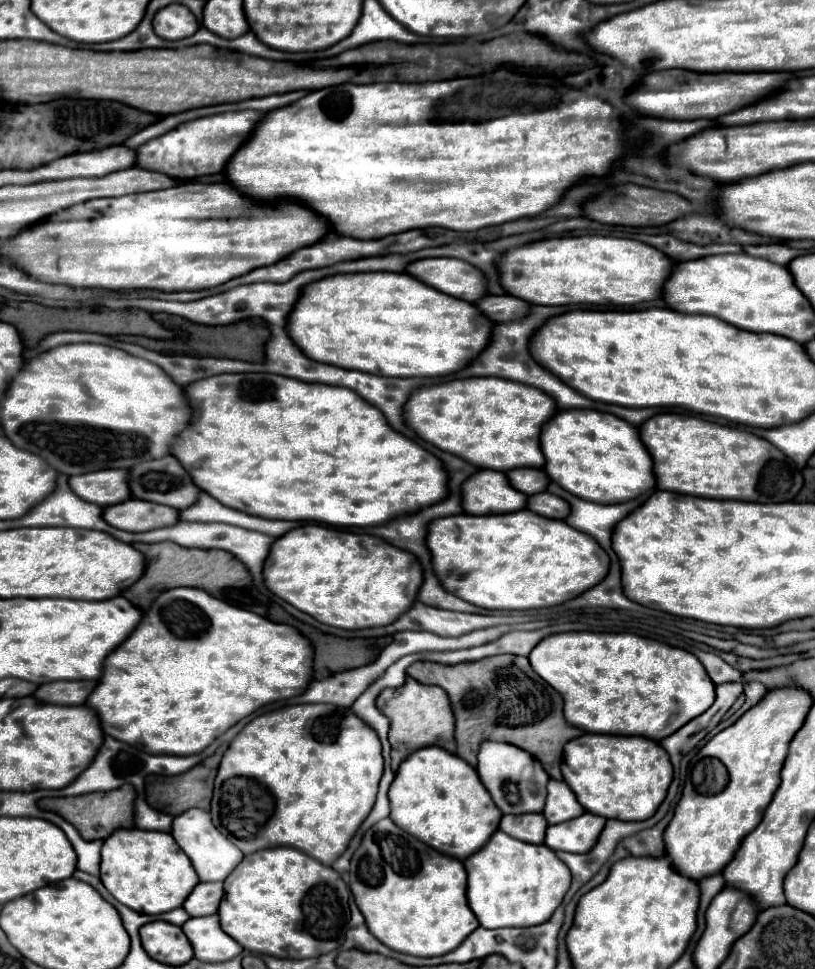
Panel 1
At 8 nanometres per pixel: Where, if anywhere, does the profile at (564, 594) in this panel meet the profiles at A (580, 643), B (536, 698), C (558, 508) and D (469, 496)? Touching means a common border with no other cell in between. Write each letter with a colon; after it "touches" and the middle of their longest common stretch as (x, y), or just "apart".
A: apart
B: apart
C: touches (544, 516)
D: touches (494, 513)

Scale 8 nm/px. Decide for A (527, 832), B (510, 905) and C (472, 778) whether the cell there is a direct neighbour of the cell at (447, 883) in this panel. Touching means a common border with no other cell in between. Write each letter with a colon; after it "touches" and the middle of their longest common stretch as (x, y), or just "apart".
A: apart
B: touches (466, 895)
C: touches (423, 842)

